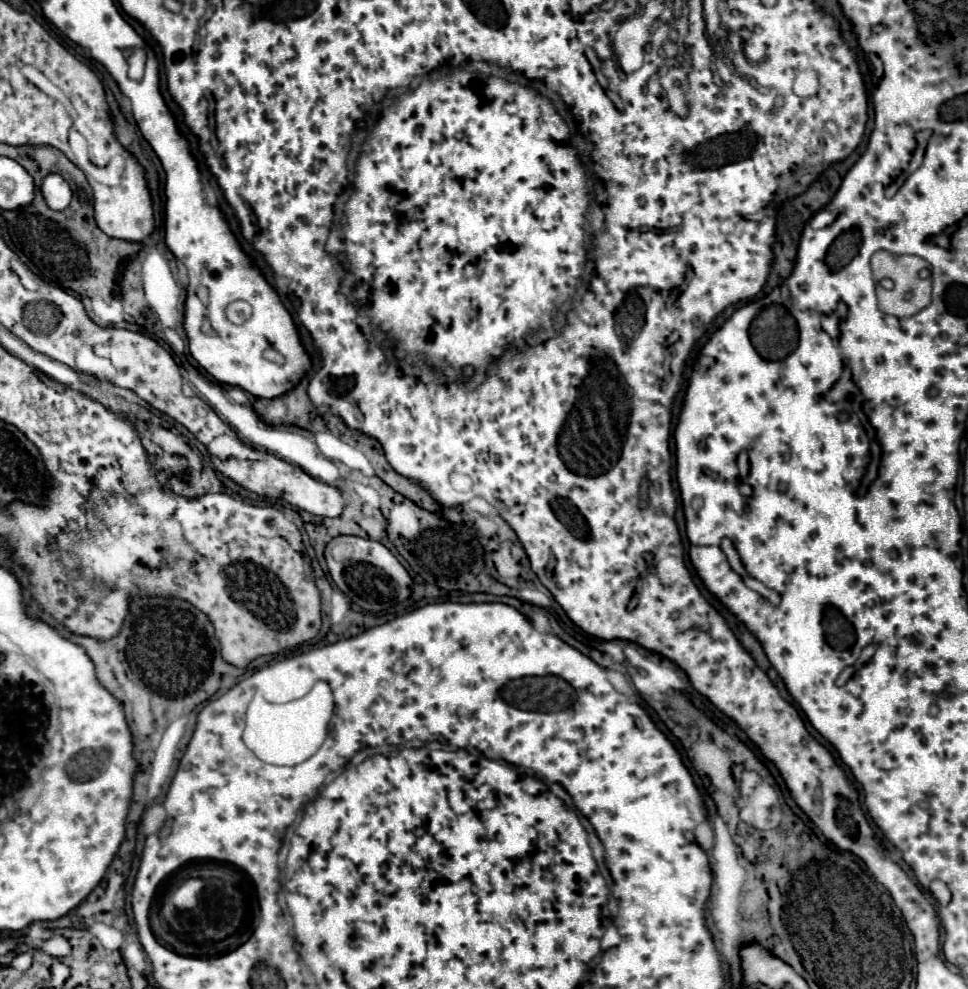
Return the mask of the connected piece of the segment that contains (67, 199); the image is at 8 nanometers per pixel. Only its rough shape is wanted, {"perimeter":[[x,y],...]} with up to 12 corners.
{"perimeter":[[47,175],[41,183],[45,203],[63,211],[71,203],[69,183],[61,175]]}

